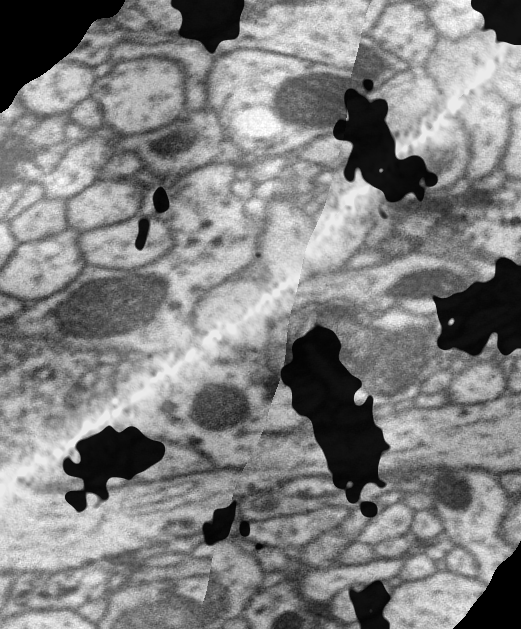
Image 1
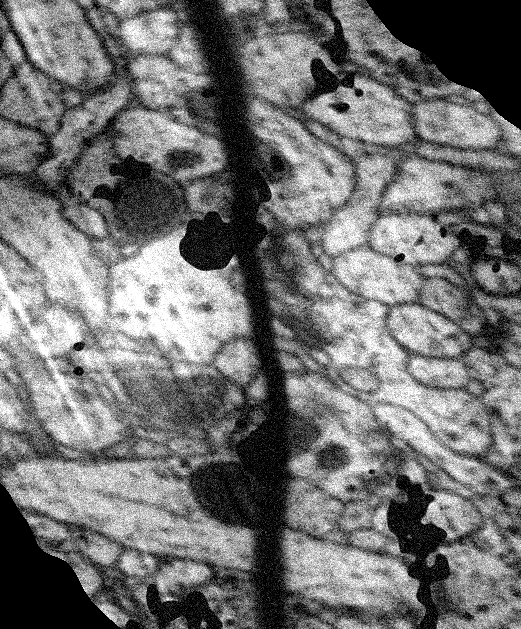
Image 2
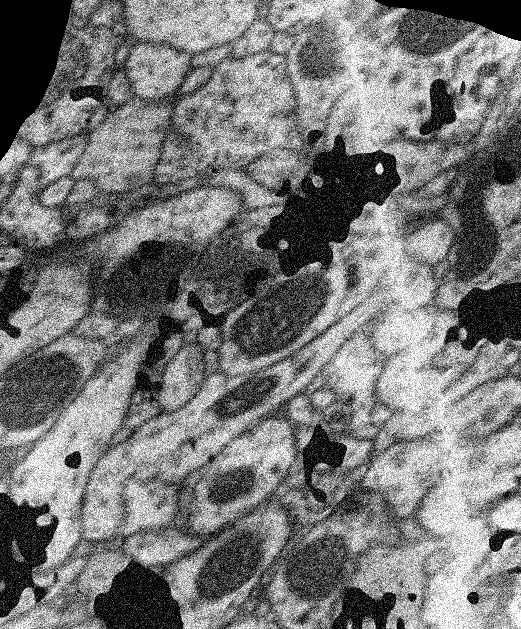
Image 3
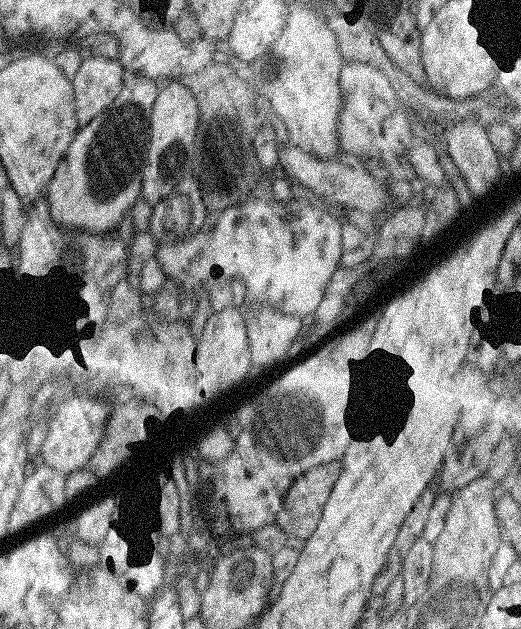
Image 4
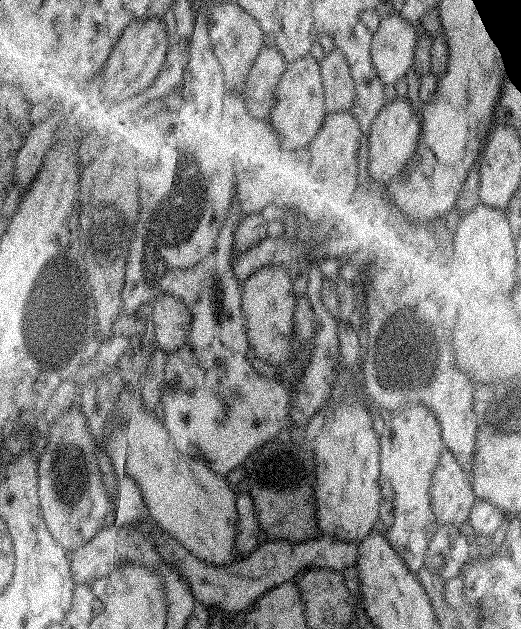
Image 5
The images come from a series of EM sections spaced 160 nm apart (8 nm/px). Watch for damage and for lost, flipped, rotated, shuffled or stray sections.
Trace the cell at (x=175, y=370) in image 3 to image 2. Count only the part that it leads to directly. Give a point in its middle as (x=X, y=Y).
(x=241, y=360)

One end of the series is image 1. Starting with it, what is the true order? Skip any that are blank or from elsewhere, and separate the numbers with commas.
1, 4, 2, 5, 3

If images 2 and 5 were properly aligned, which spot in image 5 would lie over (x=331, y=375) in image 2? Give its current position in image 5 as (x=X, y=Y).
(x=243, y=184)

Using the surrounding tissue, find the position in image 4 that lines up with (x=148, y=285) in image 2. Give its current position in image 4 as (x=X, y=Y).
(x=291, y=226)

